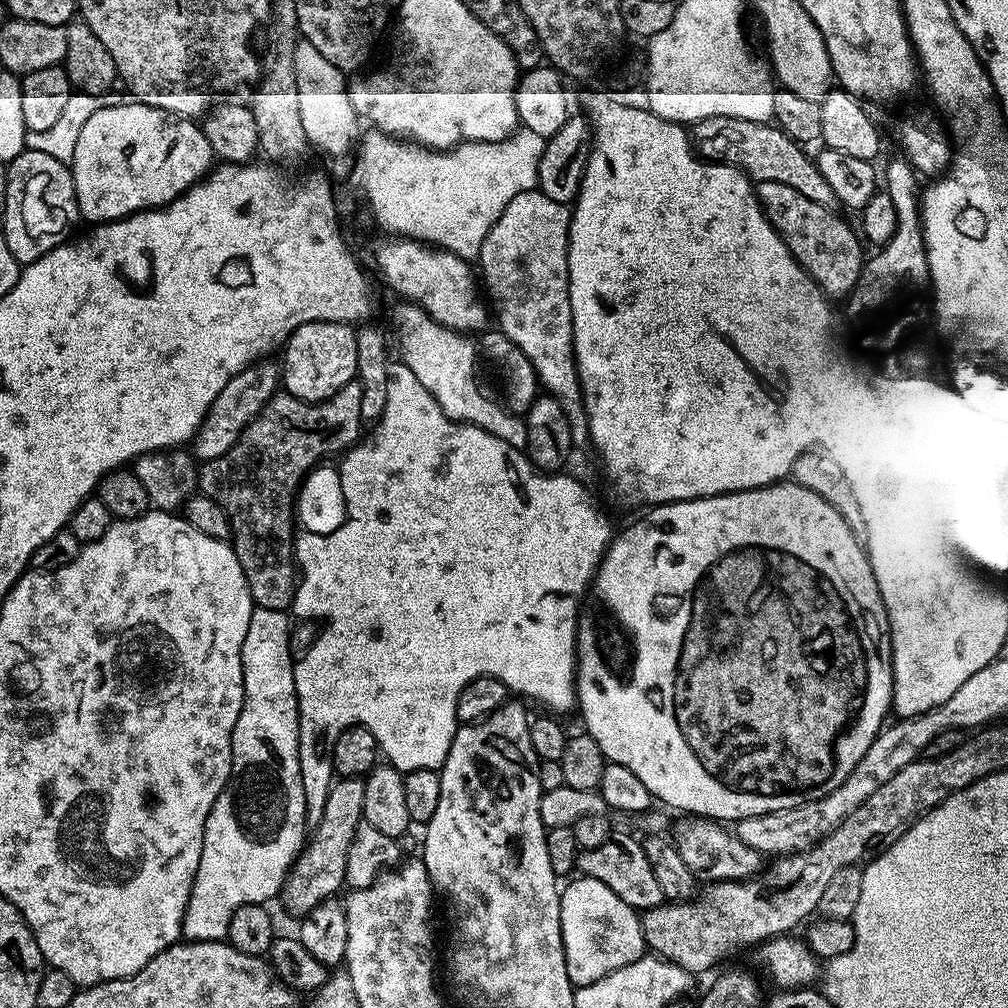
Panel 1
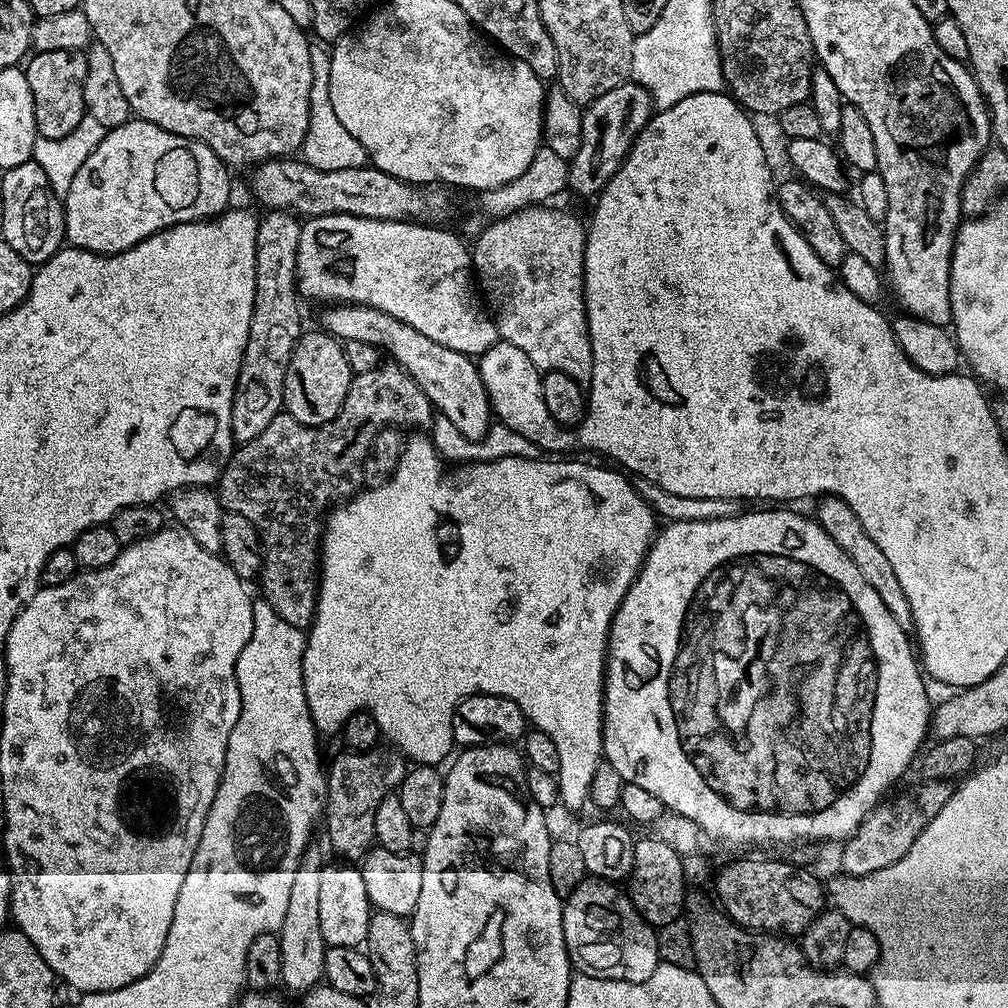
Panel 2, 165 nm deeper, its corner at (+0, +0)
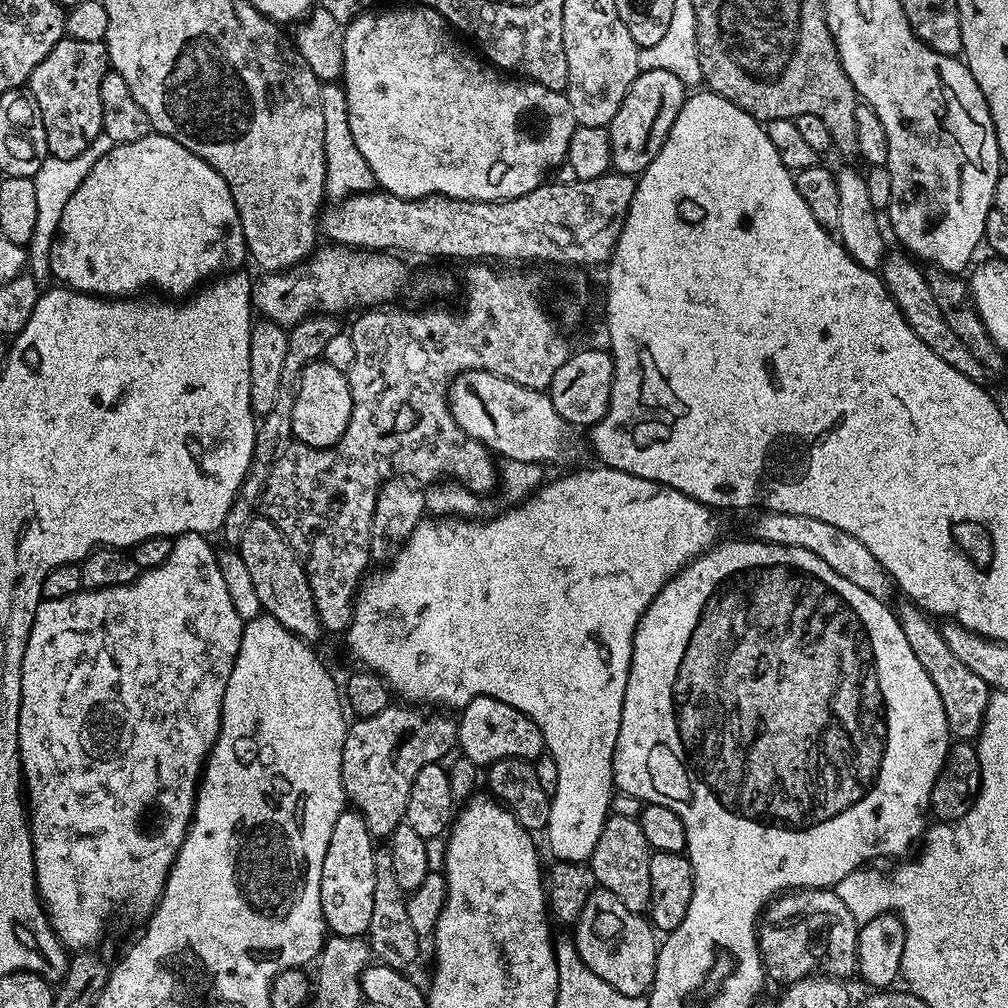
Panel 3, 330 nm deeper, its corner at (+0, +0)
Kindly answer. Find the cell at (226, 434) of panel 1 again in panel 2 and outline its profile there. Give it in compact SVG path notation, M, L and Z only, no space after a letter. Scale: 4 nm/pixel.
M268 210L263 214L256 225L254 310L230 410L232 439L237 445L258 438L283 409L286 366L290 366L290 354L302 335L302 300L297 293L295 262L301 221L287 210Z

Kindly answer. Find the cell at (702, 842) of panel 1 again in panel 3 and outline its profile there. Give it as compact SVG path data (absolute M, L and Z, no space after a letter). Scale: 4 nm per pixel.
M797 888L775 897L758 921L760 960L767 979L787 986L815 972L837 978L855 977L857 929L854 914L846 910L834 890Z

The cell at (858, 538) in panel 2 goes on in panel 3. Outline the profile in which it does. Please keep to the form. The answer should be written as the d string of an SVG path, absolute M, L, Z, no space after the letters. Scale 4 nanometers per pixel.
M904 602L901 608L895 609L896 621L902 626L902 634L906 634L906 642L910 642L910 650L914 650L914 658L922 665L922 670L930 674L930 682L934 682L934 690L938 690L938 698L942 698L942 710L946 710L946 722L949 733L957 741L972 742L979 737L980 728L984 725L984 715L988 705L990 689L974 670L970 670L964 662L959 661L946 646L937 621L922 608L911 602Z

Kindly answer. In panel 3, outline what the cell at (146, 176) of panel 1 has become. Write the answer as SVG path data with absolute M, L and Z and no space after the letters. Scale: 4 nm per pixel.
M149 134L138 138L138 142L126 142L125 144L113 144L110 154L98 158L94 162L94 170L82 178L82 186L74 190L74 195L70 197L70 202L66 202L66 210L62 210L62 222L58 222L56 237L52 240L50 250L50 262L46 266L47 271L52 271L57 276L61 285L73 288L75 292L87 292L89 296L101 298L128 298L139 288L144 288L147 284L153 284L156 288L161 288L164 292L169 292L169 297L184 298L189 294L195 293L205 282L239 269L240 264L246 260L246 249L244 247L244 235L242 234L242 222L238 218L238 210L234 206L234 198L230 194L230 186L198 154L186 150L174 138L166 138L159 134Z

